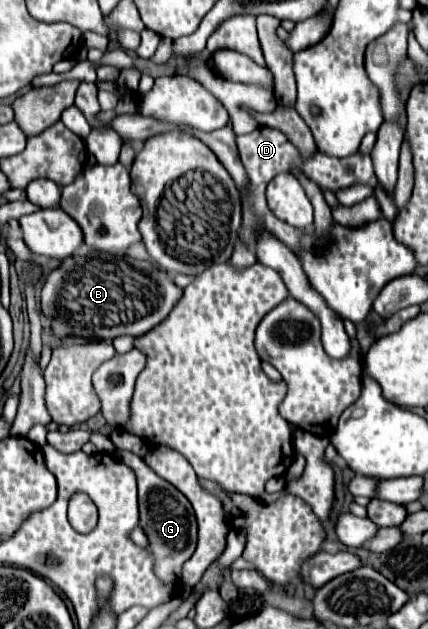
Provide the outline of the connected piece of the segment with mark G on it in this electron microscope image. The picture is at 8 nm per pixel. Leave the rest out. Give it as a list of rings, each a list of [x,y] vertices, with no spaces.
[[[120,452],[120,460],[130,466],[138,478],[138,500],[140,500],[140,526],[146,530],[150,538],[150,552],[156,558],[156,574],[164,582],[178,580],[180,582],[180,568],[182,564],[194,554],[196,550],[196,516],[190,506],[190,500],[170,482],[160,478],[144,464],[144,460],[132,452]]]

